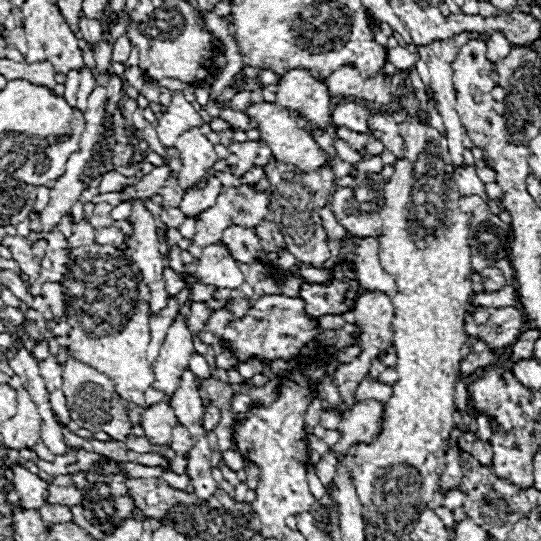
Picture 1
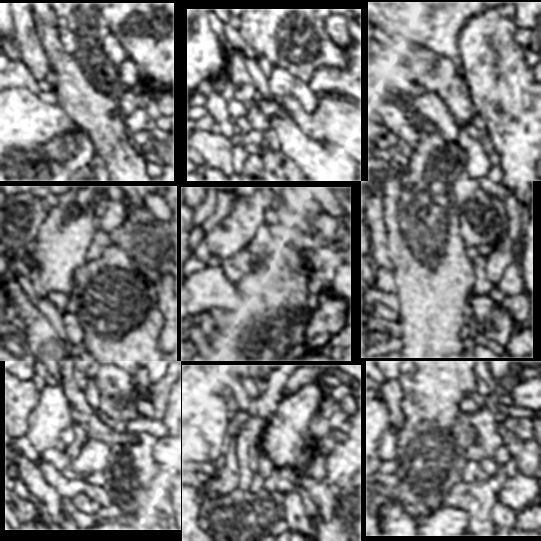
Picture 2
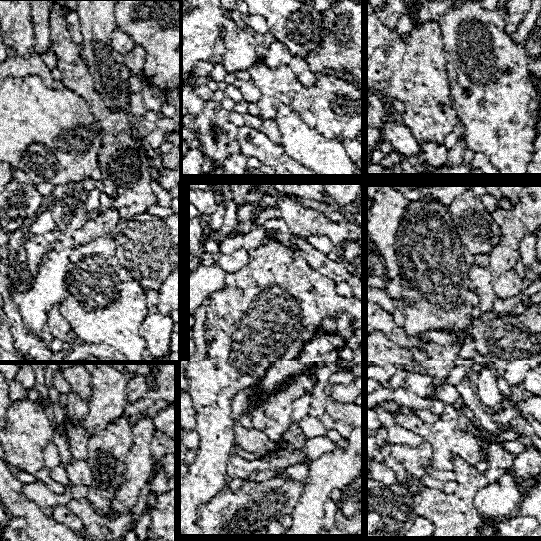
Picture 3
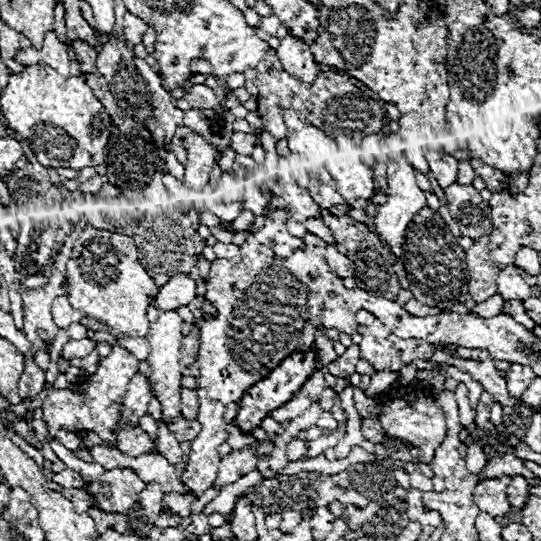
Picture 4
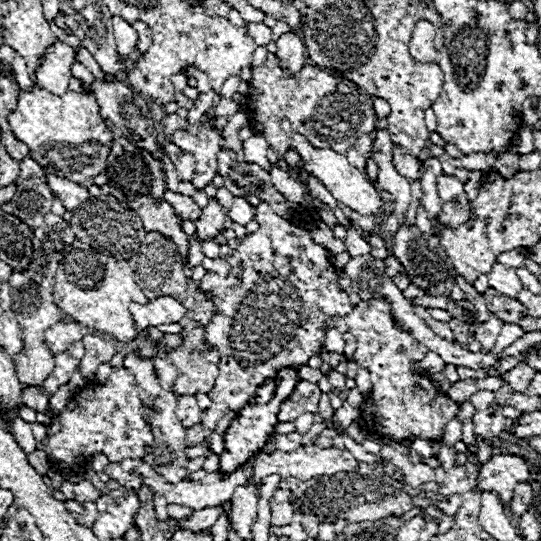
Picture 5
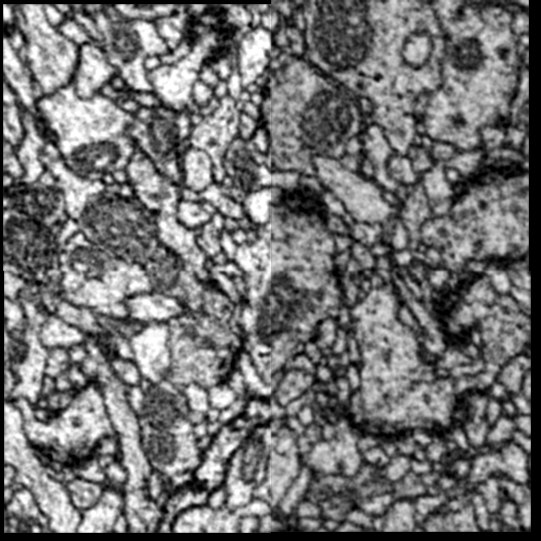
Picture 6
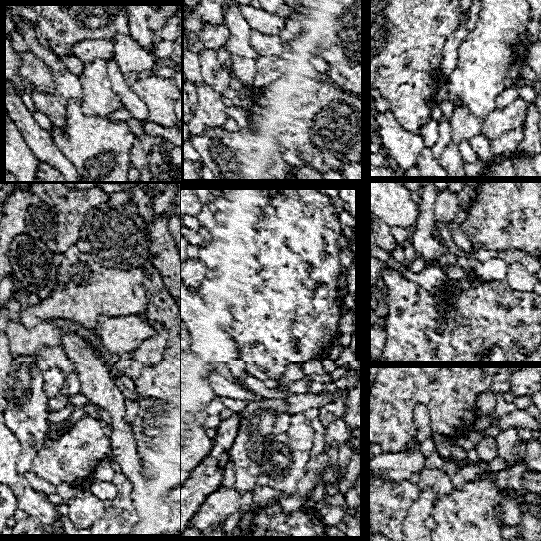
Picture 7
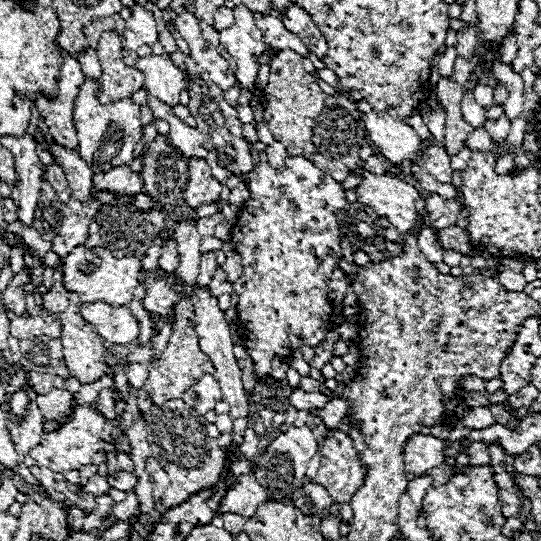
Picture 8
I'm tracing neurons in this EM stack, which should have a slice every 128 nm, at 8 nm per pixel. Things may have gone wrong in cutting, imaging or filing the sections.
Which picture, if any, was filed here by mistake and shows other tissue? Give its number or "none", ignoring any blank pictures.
none

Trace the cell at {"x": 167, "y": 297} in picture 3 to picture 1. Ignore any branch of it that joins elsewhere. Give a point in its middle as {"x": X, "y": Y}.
{"x": 218, "y": 269}

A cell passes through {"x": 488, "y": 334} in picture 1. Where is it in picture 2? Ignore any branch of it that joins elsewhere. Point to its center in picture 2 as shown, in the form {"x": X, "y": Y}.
{"x": 522, "y": 304}

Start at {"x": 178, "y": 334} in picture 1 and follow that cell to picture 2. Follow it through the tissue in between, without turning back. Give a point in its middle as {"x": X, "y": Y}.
{"x": 191, "y": 392}

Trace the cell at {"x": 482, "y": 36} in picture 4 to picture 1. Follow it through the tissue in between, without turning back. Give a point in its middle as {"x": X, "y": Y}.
{"x": 471, "y": 74}

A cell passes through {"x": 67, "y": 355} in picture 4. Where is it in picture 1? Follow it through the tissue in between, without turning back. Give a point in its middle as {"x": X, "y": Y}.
{"x": 93, "y": 403}

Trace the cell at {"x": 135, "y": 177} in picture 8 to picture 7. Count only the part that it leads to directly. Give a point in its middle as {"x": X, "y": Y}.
{"x": 71, "y": 207}

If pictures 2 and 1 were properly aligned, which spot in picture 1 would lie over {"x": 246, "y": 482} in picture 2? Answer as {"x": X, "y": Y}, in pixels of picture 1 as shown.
{"x": 236, "y": 487}

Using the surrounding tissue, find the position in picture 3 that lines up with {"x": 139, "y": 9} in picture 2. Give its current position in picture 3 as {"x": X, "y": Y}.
{"x": 143, "y": 6}

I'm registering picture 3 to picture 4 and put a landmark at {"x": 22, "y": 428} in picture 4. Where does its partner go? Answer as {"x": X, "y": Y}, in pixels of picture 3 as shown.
{"x": 15, "y": 451}

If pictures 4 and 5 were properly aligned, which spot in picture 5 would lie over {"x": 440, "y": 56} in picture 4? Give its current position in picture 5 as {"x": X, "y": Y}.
{"x": 431, "y": 53}

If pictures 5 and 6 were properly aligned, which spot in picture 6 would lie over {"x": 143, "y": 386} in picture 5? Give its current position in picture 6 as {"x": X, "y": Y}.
{"x": 148, "y": 378}

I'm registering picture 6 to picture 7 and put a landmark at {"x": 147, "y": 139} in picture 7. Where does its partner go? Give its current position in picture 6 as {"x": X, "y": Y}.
{"x": 159, "y": 127}

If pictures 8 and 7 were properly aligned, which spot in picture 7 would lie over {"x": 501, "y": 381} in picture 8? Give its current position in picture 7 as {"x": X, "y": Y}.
{"x": 512, "y": 384}

